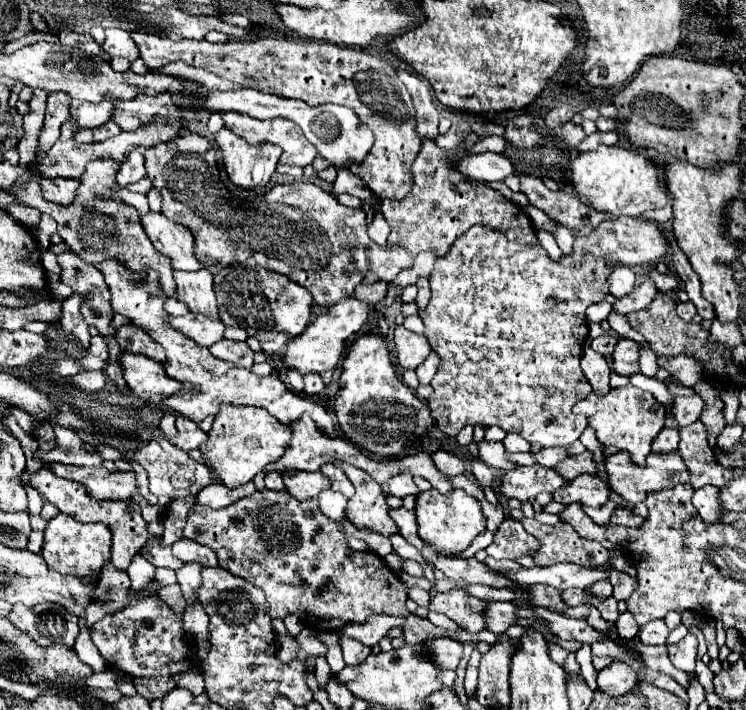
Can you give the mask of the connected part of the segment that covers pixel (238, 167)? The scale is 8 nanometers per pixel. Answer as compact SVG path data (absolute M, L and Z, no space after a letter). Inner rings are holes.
M227 128L215 138L221 148L223 168L235 186L243 190L259 190L271 180L281 156L279 146L249 146L243 138L227 132Z

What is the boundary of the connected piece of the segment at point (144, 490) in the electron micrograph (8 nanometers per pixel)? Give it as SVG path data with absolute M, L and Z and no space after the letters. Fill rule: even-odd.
M130 462L129 463L136 474L136 483L139 488L139 492L142 494L142 496L147 497L150 494L149 490L149 481L147 473L145 472L144 468L142 466L139 466L136 462Z

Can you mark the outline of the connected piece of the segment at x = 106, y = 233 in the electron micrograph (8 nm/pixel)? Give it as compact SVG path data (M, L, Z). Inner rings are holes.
M95 160L87 164L71 206L57 206L57 204L45 200L41 196L41 188L39 188L39 176L31 176L27 186L19 188L15 192L15 196L23 204L49 214L59 224L57 234L63 238L63 244L69 246L71 252L75 252L77 256L87 260L87 264L99 264L105 258L115 258L115 260L123 262L131 272L137 272L137 274L155 270L155 272L159 272L159 288L161 288L163 296L171 298L171 296L175 296L171 258L163 256L161 252L155 250L155 246L151 244L149 236L145 234L145 230L141 226L137 210L133 206L121 202L117 198L117 194L113 192L113 186L117 188L117 184L115 184L117 168L119 168L119 162L111 162L111 160Z

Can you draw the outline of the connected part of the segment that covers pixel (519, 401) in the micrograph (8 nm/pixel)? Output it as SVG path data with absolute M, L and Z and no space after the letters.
M619 216L619 218L607 218L605 222L601 222L595 232L591 232L591 236L577 236L577 232L573 232L573 252L569 256L561 256L561 260L551 260L545 258L545 250L539 244L519 244L513 240L507 240L507 236L503 236L503 232L487 228L487 226L473 226L469 228L463 236L459 236L459 240L455 240L455 244L451 246L451 250L447 252L447 256L441 256L435 262L433 272L429 274L429 284L431 284L431 300L429 306L419 314L423 318L425 324L425 336L431 344L431 348L439 354L441 364L439 364L439 372L435 374L435 378L431 380L433 386L433 396L427 400L429 408L431 408L431 416L437 424L437 428L447 434L447 436L457 436L459 430L463 426L499 426L505 432L515 432L521 434L527 442L539 442L541 446L569 446L575 440L579 440L581 432L587 426L587 418L585 416L575 416L571 412L571 408L587 398L591 394L591 384L587 382L579 360L581 360L581 352L583 352L583 344L587 340L587 318L585 318L585 310L591 304L597 304L597 300L605 300L605 296L609 294L607 288L607 276L615 266L641 266L641 264L653 264L655 260L663 258L667 254L667 238L661 234L659 224L645 220L643 216L639 218L631 218L631 216Z

